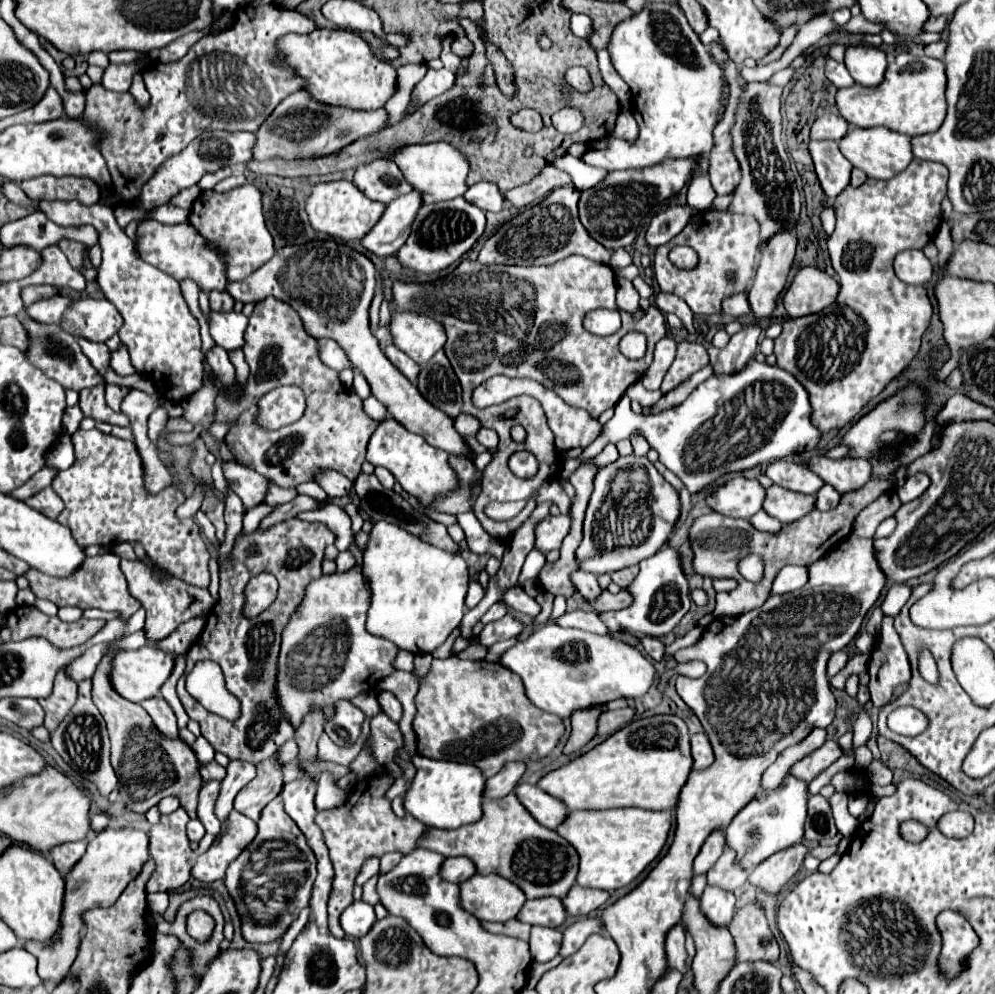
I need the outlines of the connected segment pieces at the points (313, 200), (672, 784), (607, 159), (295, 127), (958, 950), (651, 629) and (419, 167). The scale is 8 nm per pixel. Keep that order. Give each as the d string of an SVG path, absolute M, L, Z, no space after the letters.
M335 180L335 182L323 182L317 184L307 200L307 214L309 222L317 232L341 238L341 240L361 240L383 216L385 212L383 202L369 200L353 182L349 180Z
M659 714L633 720L629 726L617 730L605 742L575 758L573 762L549 772L539 780L539 788L569 804L569 810L607 810L607 808L645 808L645 810L671 810L679 802L679 792L685 786L693 768L687 724L675 714Z
M649 4L643 12L635 14L629 20L623 20L609 42L609 54L615 70L631 88L633 98L633 116L639 118L639 136L633 142L607 138L607 148L587 150L583 160L587 164L607 168L607 170L625 170L625 168L647 168L661 164L667 158L685 158L709 152L713 148L713 128L719 120L721 100L723 100L723 70L709 56L699 36L689 26L683 10L669 8L669 4Z
M297 90L287 96L269 116L269 120L257 132L257 148L253 148L255 160L307 160L337 154L355 140L379 132L387 124L387 112L381 108L377 112L349 112L347 108L329 108L309 100L305 92Z
M943 910L935 922L943 942L937 964L943 976L953 978L967 968L969 954L979 944L979 936L971 928L971 924L953 910Z
M663 546L657 554L643 560L639 566L641 566L641 572L625 588L633 596L633 604L623 610L617 610L617 612L601 612L599 618L605 622L605 626L609 628L611 634L637 630L637 638L641 638L641 636L661 638L661 636L669 634L677 626L677 622L689 612L689 604L691 604L689 602L689 584L681 570L677 552L669 546Z
M431 142L431 144L409 144L393 154L393 162L401 168L405 178L413 184L415 190L423 192L423 204L433 204L437 200L451 200L467 192L467 174L469 162L467 156L451 146L449 142Z

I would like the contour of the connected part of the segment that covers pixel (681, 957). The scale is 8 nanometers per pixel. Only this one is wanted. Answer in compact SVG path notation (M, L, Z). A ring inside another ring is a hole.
M675 924L667 934L667 960L671 968L677 968L681 974L687 972L687 950L685 950L685 932L681 924Z

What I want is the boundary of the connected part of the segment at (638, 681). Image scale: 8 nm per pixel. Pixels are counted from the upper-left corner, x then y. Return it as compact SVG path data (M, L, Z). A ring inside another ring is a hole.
M553 622L537 628L527 640L517 642L515 646L511 646L509 650L505 650L499 656L499 662L513 670L515 674L521 676L527 696L533 704L537 704L541 710L557 714L561 718L569 718L573 710L581 710L581 708L595 708L601 706L605 702L617 700L617 698L641 698L649 686L653 684L655 678L655 668L651 664L651 660L647 660L639 650L635 648L627 648L625 642L615 640L611 636L599 636L599 634L591 634L585 630L575 630L575 628L561 628ZM565 648L571 648L569 654L561 656L565 652Z

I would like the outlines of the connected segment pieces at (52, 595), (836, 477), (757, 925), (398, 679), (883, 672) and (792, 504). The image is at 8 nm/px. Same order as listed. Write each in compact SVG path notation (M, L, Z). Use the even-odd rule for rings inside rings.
M115 554L89 556L85 560L85 564L81 564L81 572L77 572L77 576L69 576L69 580L53 580L53 576L33 572L33 568L25 576L37 598L47 598L47 600L55 602L59 608L76 606L82 610L88 608L111 610L111 612L119 612L121 620L127 620L133 612L137 612L141 608L139 600L135 600L127 590L127 580L119 568L119 558Z
M815 456L807 462L807 466L841 494L865 486L873 476L873 468L867 460L831 460L825 456Z
M757 904L739 910L733 916L729 932L737 944L737 962L775 960L779 956L779 946L767 926L763 910Z
M395 672L393 676L387 676L385 680L381 680L381 684L377 684L379 690L389 690L393 692L399 702L403 704L403 718L399 722L401 726L401 732L405 736L405 750L409 752L409 756L415 756L417 752L417 738L413 734L413 728L411 728L411 722L413 722L413 716L415 716L415 694L417 694L417 680L411 672Z
M885 616L881 624L881 632L877 636L875 652L869 660L869 692L875 708L881 708L891 702L893 690L899 684L907 684L911 680L911 666L907 652L901 644L899 634L893 628L893 618ZM879 660L879 670L877 670Z
M781 486L767 488L767 498L765 498L763 510L769 516L781 520L783 524L789 524L789 522L803 518L813 508L815 508L815 496L791 492L791 490L785 490Z

